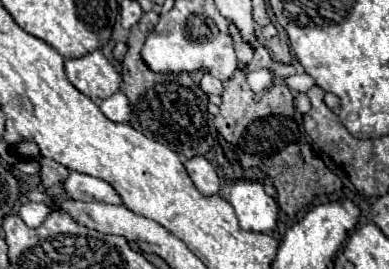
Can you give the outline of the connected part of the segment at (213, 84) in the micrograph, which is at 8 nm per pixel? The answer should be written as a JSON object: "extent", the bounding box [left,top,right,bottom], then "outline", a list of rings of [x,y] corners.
{"extent":[200,75,224,95],"outline":[[[204,75],[202,81],[200,81],[200,89],[206,93],[206,95],[222,95],[224,91],[224,85],[220,79],[212,77],[212,75]]]}

